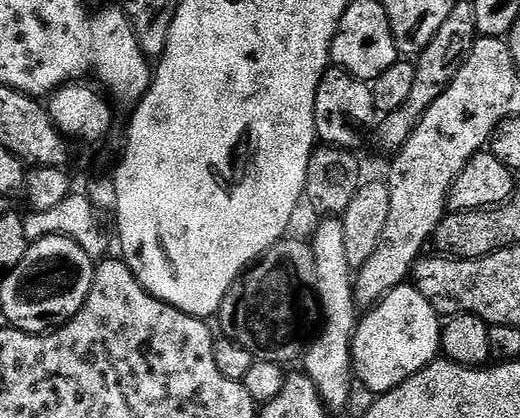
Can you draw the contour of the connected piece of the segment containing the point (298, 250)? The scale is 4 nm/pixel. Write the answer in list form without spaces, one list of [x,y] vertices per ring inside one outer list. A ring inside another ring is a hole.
[[[285,237],[260,256],[251,269],[237,279],[218,320],[225,336],[249,350],[257,360],[289,365],[312,346],[322,323],[320,299],[316,295],[315,249],[306,238]]]

